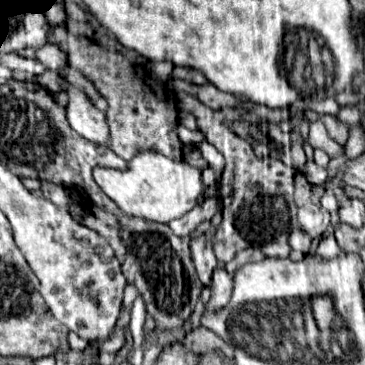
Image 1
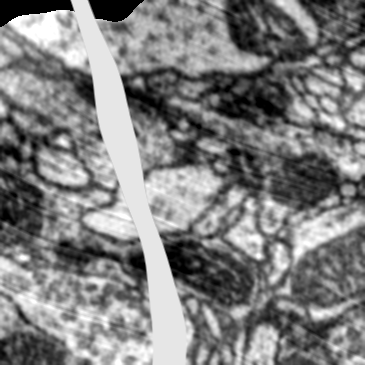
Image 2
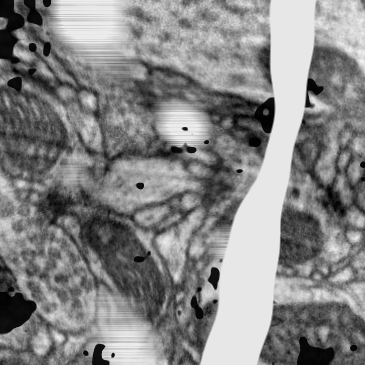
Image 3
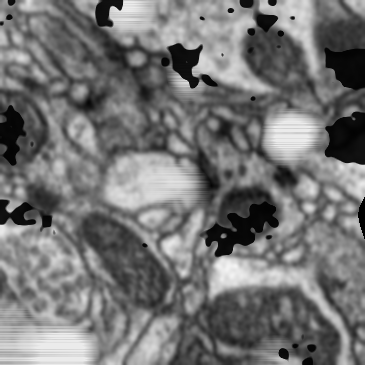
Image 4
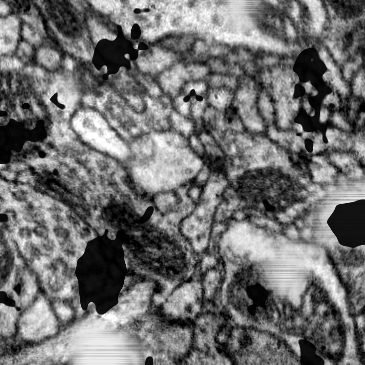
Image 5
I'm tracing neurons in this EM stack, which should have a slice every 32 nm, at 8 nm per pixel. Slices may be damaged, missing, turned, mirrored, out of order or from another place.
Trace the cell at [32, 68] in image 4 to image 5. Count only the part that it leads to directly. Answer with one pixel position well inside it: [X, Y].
[52, 58]

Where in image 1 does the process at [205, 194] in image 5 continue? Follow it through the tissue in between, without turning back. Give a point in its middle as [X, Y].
[203, 255]

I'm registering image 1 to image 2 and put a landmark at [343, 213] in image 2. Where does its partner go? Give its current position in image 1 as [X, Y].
[289, 270]

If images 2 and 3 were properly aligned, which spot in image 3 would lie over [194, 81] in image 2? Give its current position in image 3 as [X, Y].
[208, 94]

